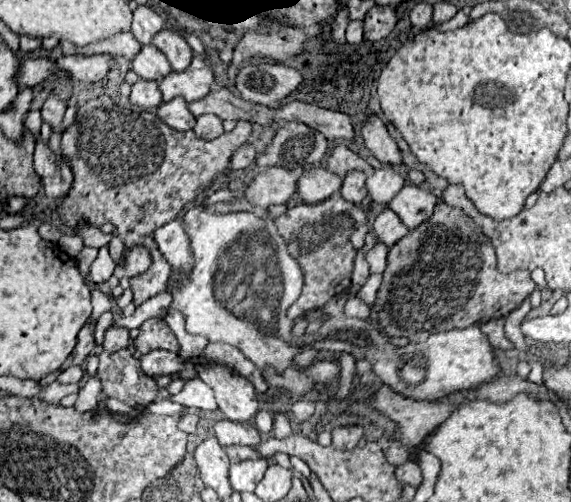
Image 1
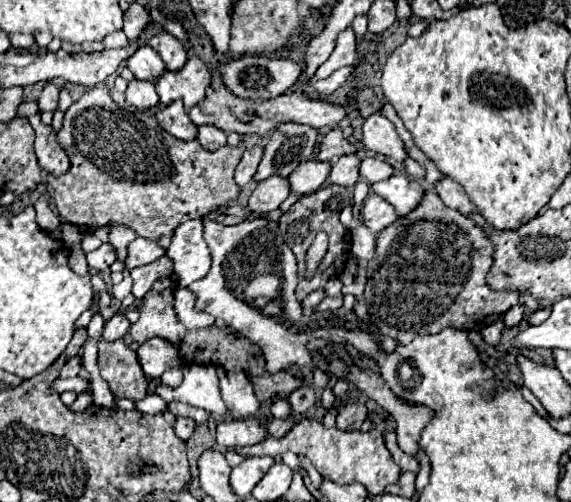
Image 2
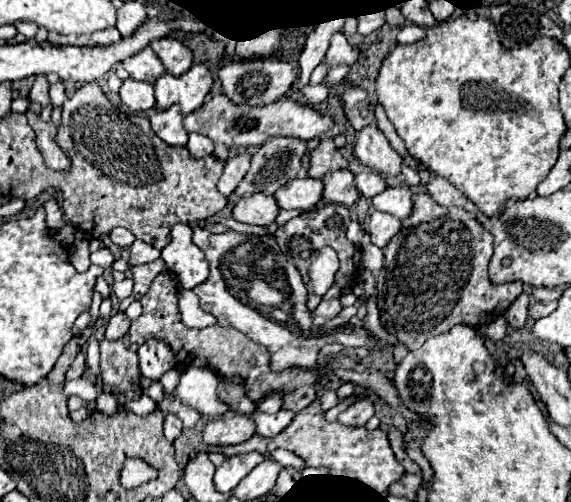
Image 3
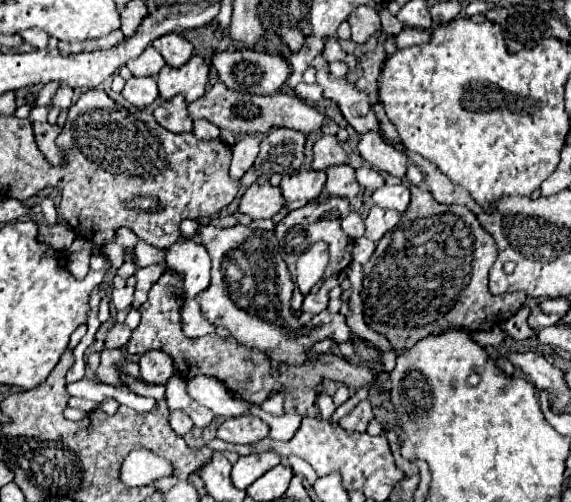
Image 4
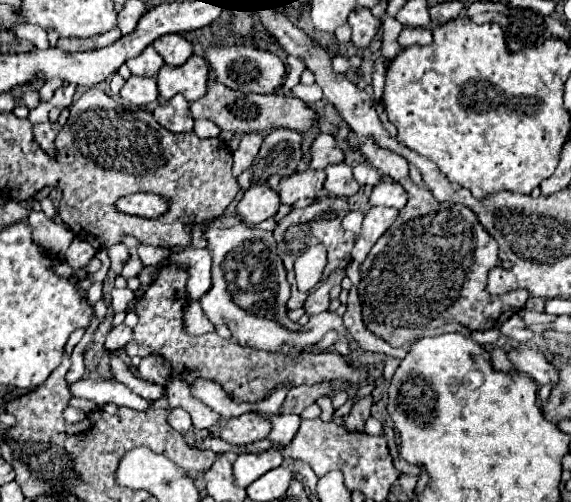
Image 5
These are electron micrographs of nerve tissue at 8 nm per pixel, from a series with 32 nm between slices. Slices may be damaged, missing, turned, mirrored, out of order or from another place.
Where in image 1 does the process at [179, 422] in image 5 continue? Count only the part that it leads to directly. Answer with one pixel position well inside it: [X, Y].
[188, 423]

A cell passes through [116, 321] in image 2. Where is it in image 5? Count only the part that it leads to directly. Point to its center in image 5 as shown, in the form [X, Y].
[120, 337]

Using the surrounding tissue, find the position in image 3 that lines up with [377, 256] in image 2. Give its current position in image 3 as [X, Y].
[388, 267]

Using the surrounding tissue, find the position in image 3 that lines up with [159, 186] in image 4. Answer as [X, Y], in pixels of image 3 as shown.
[153, 195]

